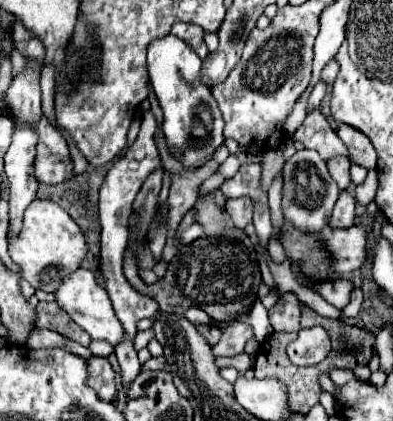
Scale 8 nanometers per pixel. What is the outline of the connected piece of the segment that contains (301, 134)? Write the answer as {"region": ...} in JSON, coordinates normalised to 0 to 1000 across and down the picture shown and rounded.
{"region":[[[812,259],[786,268],[771,287],[771,297],[751,311],[746,335],[766,335],[776,349],[802,354],[827,382],[852,373],[883,373],[888,359],[873,344],[873,335],[858,325],[858,316],[842,306],[837,287],[822,278]]]}

